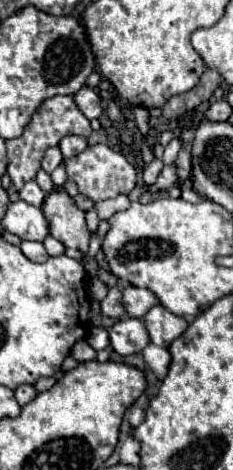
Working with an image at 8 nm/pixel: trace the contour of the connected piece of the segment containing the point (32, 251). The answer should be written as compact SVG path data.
M22 240L20 250L22 250L22 254L24 254L28 260L32 260L32 262L46 262L46 260L48 260L48 252L46 252L46 248L42 246L42 242Z

